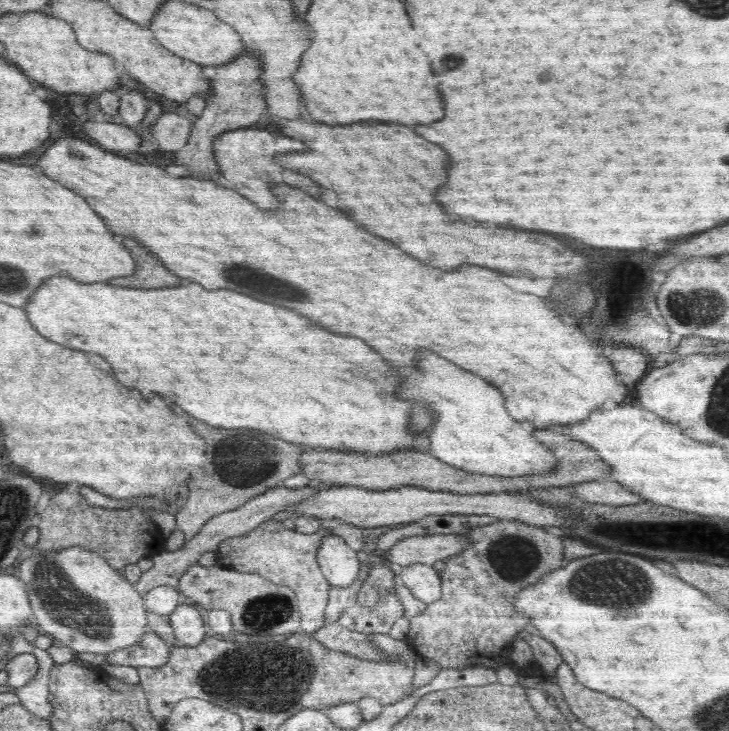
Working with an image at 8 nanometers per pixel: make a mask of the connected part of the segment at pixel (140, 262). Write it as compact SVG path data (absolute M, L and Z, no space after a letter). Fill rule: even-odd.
M124 240L124 246L133 255L134 274L124 278L112 278L112 280L108 280L108 284L140 289L172 288L182 284L182 278L166 268L163 262L152 256L140 242Z

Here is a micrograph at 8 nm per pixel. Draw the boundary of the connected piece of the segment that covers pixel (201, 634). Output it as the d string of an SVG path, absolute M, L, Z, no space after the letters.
M178 605L176 610L172 614L169 614L168 617L174 631L174 636L181 642L179 644L180 647L196 646L206 638L204 620L202 619L202 615L200 615L200 610L197 610L194 605Z

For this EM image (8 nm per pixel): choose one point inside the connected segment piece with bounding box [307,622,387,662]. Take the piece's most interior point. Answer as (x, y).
(336, 637)

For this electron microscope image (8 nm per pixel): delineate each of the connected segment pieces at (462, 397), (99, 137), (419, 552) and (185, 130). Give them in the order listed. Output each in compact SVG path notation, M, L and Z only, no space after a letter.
M420 350L415 370L400 369L400 373L404 382L396 390L398 398L436 413L436 422L428 428L430 444L426 448L435 458L468 472L506 478L549 473L557 465L544 442L533 438L534 425L512 418L504 408L502 394L480 376L460 370L426 350Z
M86 121L82 124L88 141L102 149L116 152L140 152L140 135L134 128L126 127L119 122Z
M462 534L420 535L403 538L389 548L388 559L404 568L416 563L434 564L461 553L469 540Z
M168 112L149 126L149 133L156 141L156 150L170 157L186 144L192 127L186 115Z

